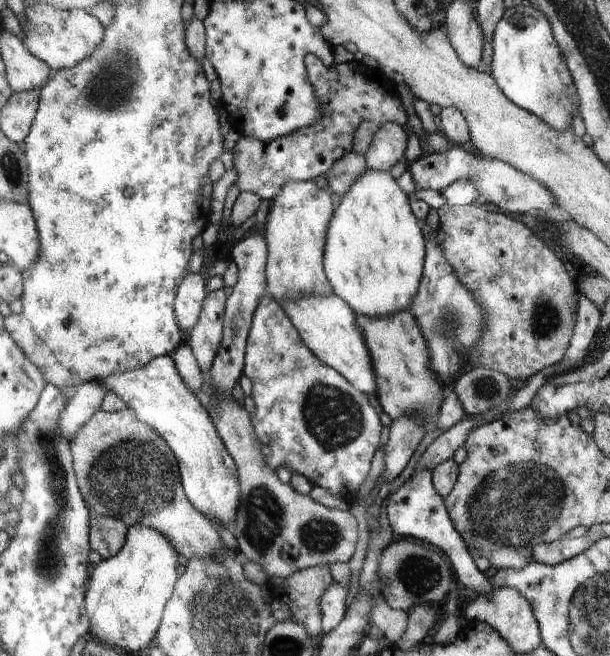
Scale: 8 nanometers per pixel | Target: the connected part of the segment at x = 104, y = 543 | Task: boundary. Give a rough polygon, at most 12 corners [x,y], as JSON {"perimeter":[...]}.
{"perimeter":[[119,518],[92,522],[92,546],[105,558],[126,544],[129,528]]}

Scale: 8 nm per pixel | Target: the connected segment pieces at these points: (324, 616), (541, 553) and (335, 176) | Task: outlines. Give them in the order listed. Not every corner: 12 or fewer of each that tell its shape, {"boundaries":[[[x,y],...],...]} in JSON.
{"boundaries":[[[335,580],[320,597],[323,633],[347,611],[348,588]],[[586,535],[540,543],[532,560],[556,566],[592,544]],[[347,152],[325,175],[335,199],[367,168],[365,154]]]}

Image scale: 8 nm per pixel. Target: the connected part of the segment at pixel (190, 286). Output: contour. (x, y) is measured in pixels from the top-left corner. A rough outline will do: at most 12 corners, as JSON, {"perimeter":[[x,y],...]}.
{"perimeter":[[198,273],[180,282],[175,300],[179,326],[198,324],[206,282]]}

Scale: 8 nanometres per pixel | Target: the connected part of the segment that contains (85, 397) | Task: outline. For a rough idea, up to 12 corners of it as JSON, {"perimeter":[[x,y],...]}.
{"perimeter":[[83,383],[59,418],[71,442],[102,410],[105,384]]}

